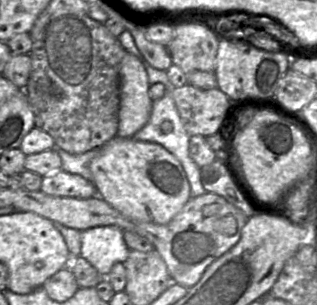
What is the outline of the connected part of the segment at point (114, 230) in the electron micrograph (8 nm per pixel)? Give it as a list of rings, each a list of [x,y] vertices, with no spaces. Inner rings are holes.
[[[98,226],[81,231],[81,253],[100,274],[106,278],[114,264],[124,263],[131,251],[123,236],[123,230],[115,226]]]

